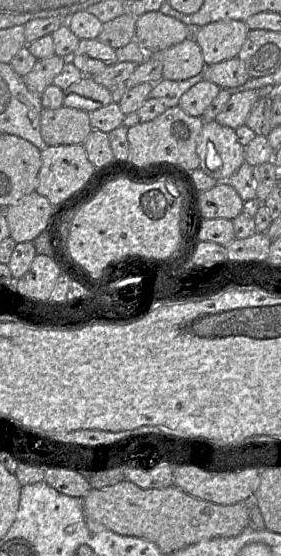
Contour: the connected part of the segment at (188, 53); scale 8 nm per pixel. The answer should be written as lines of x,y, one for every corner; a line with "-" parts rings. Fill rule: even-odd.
193,37
159,52
149,52
163,65
162,77
168,80
185,80
205,69
201,49

